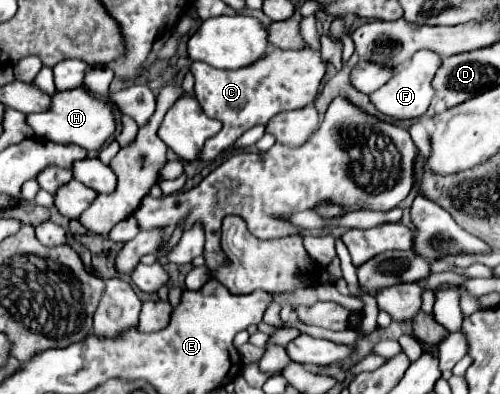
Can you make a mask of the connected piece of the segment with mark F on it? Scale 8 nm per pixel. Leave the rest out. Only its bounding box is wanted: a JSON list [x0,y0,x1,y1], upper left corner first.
[370,50,442,122]

